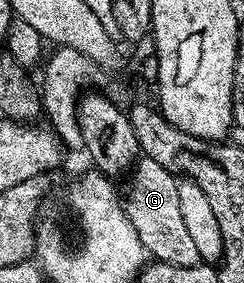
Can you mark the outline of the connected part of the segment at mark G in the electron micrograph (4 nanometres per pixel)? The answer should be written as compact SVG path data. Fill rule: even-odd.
M146 158L134 165L134 172L135 177L127 188L127 196L125 192L125 207L129 222L133 222L133 230L137 230L137 238L141 238L145 250L161 264L193 266L200 263L197 246L181 218L176 173L165 170L165 166Z

